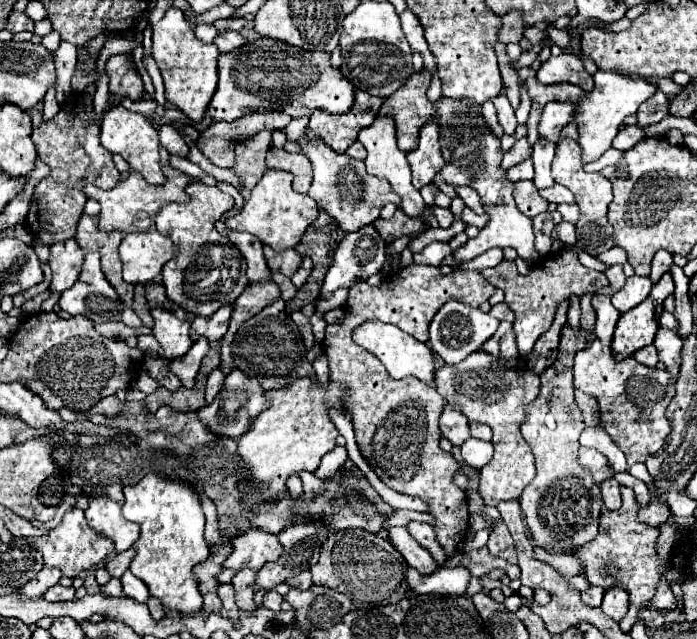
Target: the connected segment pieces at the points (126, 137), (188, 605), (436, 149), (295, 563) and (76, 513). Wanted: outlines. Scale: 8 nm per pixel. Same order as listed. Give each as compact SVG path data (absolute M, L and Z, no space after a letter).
M123 105L111 107L103 115L101 145L109 153L119 153L129 163L129 167L133 171L137 171L137 173L141 173L145 177L147 183L151 183L151 185L163 185L167 181L167 177L161 171L161 165L159 165L159 137L157 137L157 129L141 113L129 111Z
M159 473L145 475L137 485L125 485L123 495L123 517L141 527L141 537L133 545L137 553L129 571L147 585L149 593L163 603L165 611L175 609L197 615L203 597L199 593L199 583L193 577L193 565L209 557L209 545L203 537L205 513L199 497L191 485L181 483L181 479L167 479Z
M437 117L429 119L421 129L419 147L407 153L407 161L413 171L413 185L417 189L431 183L433 177L445 167L445 159L441 155L441 145L439 145L439 131L441 127L437 123Z
M289 523L279 533L279 541L283 543L283 555L277 561L265 563L265 567L259 569L255 579L257 589L269 591L289 577L295 577L297 573L313 567L319 559L319 549L327 537L329 531L327 527L323 527L323 523Z
M77 507L69 509L63 515L63 521L55 529L51 529L47 535L41 535L41 537L25 537L25 541L43 555L45 567L57 567L57 569L61 569L61 573L65 577L77 577L81 571L87 571L87 569L97 567L101 561L105 561L115 551L111 539L95 533L87 525L83 511L77 509Z

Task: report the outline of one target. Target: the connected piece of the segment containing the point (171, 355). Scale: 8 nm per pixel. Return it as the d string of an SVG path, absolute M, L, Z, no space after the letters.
M159 307L153 311L153 319L155 319L153 335L165 349L165 357L169 361L183 357L193 345L189 337L189 321L179 319L175 313Z

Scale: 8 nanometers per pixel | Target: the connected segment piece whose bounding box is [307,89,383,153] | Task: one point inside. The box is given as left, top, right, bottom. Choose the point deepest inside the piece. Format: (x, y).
(338, 131)

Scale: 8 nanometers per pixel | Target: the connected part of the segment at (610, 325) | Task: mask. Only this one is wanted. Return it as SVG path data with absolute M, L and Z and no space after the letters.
M597 293L593 295L593 309L597 313L597 323L595 323L595 335L599 337L601 343L607 343L611 345L611 339L613 339L613 331L615 331L615 325L621 317L621 313L613 307L609 295L603 295L603 293Z

